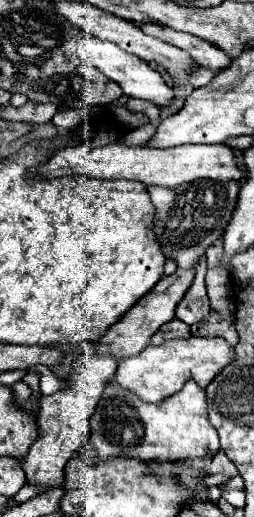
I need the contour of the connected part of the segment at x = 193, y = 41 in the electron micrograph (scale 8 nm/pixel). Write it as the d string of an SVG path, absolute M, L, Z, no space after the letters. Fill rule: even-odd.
M140 25L140 29L146 35L152 35L164 43L170 43L174 47L188 51L196 59L196 63L200 63L206 69L220 71L220 69L230 67L230 63L232 63L232 57L228 57L220 47L216 47L216 45L212 45L200 37L180 33L180 31L164 27L164 25Z

